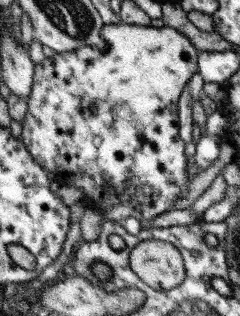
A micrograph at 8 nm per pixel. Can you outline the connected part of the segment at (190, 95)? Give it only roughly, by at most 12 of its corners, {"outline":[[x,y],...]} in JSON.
{"outline":[[196,70],[177,101],[178,134],[192,142],[191,104],[204,82]]}

